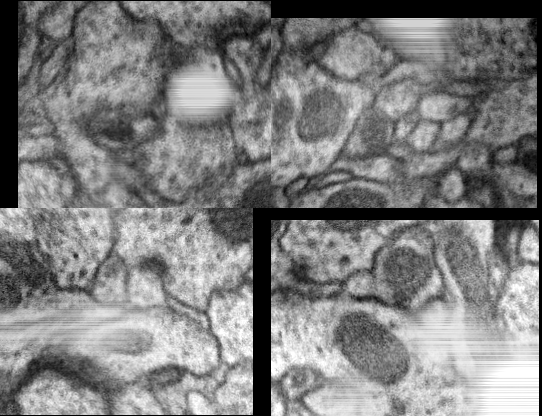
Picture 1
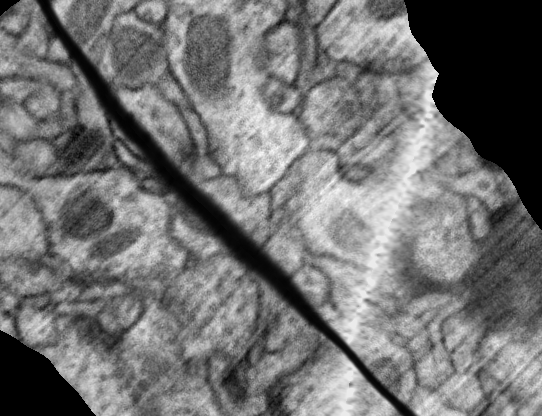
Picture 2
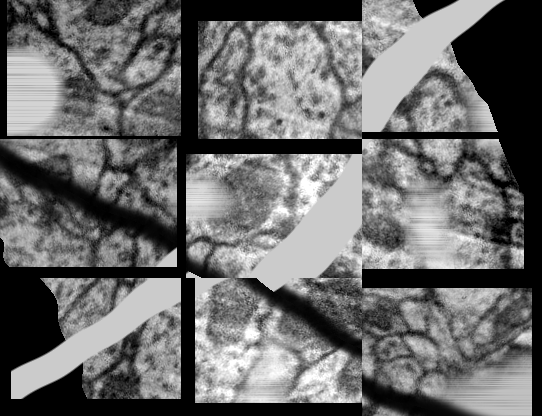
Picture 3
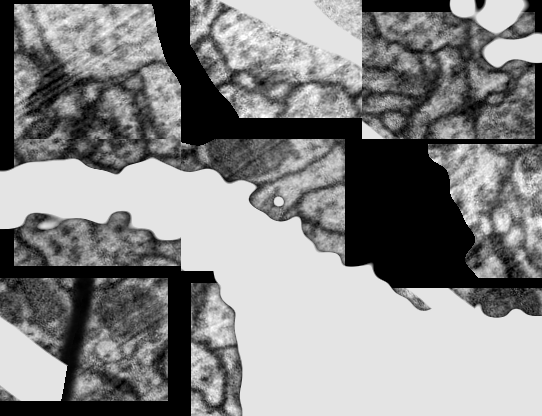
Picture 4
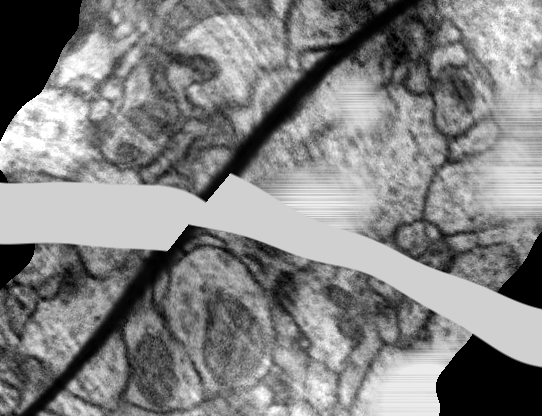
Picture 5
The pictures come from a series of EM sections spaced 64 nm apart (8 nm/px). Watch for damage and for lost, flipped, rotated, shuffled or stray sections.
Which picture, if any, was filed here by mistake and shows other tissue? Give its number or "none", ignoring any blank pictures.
none

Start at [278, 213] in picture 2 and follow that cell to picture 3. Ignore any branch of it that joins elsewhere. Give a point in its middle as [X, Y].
[110, 182]

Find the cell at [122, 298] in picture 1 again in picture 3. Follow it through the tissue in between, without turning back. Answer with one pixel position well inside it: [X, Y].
[150, 58]

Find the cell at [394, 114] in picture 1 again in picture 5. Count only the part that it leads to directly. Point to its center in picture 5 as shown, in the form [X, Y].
[321, 384]

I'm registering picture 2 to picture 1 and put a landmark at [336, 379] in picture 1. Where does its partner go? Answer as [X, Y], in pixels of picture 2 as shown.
[253, 67]

